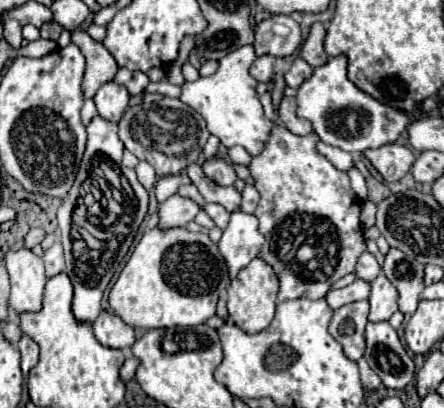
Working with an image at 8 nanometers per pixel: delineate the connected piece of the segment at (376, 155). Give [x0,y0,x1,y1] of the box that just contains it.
[364,143,414,183]

